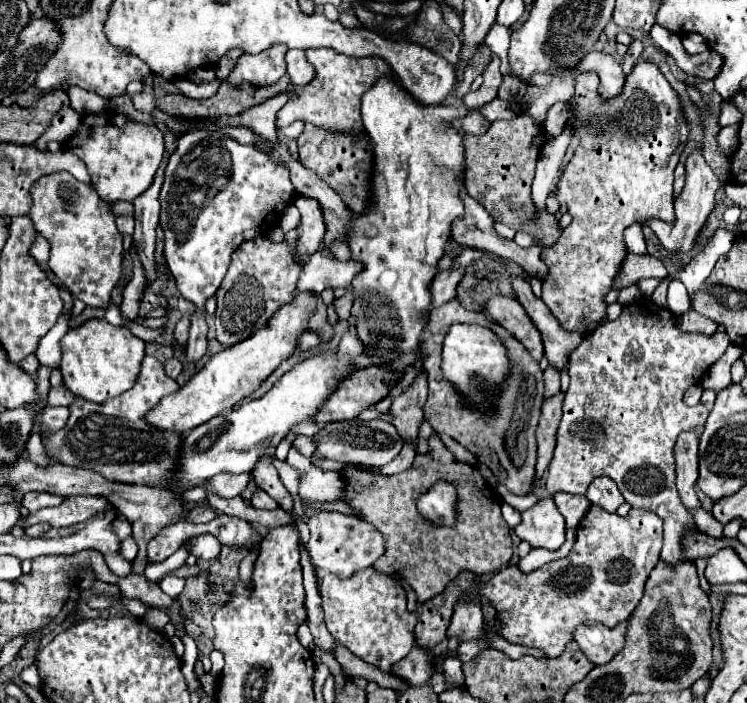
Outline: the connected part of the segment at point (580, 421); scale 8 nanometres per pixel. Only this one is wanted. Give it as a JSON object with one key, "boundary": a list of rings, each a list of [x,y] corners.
{"boundary":[[[645,295],[639,297],[639,299],[635,299],[635,301],[629,303],[629,305],[623,305],[623,311],[621,311],[619,319],[615,319],[615,321],[611,321],[611,323],[605,323],[603,327],[599,327],[599,329],[595,329],[593,333],[585,335],[585,339],[581,341],[581,345],[577,347],[577,351],[573,351],[571,361],[569,361],[571,385],[569,385],[569,391],[565,393],[565,399],[563,399],[563,419],[561,419],[561,425],[559,425],[559,431],[557,431],[555,453],[553,453],[553,459],[551,459],[549,469],[547,469],[547,483],[545,483],[547,491],[549,491],[551,495],[555,495],[557,491],[565,491],[565,493],[573,493],[573,495],[585,495],[589,483],[591,483],[595,477],[607,475],[607,477],[611,477],[611,479],[617,483],[621,495],[625,497],[625,501],[627,501],[631,507],[649,509],[649,511],[657,513],[657,515],[665,521],[665,545],[663,545],[663,551],[661,551],[661,561],[663,561],[663,563],[669,563],[669,565],[675,565],[675,563],[681,563],[681,561],[691,561],[691,559],[687,559],[687,557],[683,555],[683,551],[681,551],[681,539],[683,539],[689,531],[697,529],[697,525],[695,525],[693,517],[689,515],[689,511],[685,509],[685,505],[681,503],[681,499],[679,499],[679,495],[677,495],[677,489],[675,489],[675,467],[673,467],[675,459],[673,459],[673,447],[675,447],[675,441],[677,441],[679,433],[683,433],[683,431],[695,431],[695,429],[699,429],[699,427],[705,425],[707,415],[709,415],[707,407],[705,407],[705,405],[695,405],[695,407],[685,405],[685,403],[683,403],[683,393],[687,391],[689,385],[695,385],[695,383],[701,381],[701,377],[707,373],[707,369],[725,353],[727,347],[729,347],[729,337],[727,337],[725,333],[719,333],[719,331],[717,331],[715,335],[711,335],[711,337],[701,335],[701,333],[689,333],[689,335],[685,335],[683,331],[677,329],[675,315],[673,315],[669,309],[657,307],[657,305],[655,305],[649,297],[645,297]]]}

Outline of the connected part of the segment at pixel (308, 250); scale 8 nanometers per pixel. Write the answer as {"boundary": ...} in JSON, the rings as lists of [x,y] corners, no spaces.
{"boundary":[[[297,197],[295,207],[301,213],[299,239],[297,239],[295,249],[299,255],[311,255],[317,251],[319,243],[323,241],[323,233],[325,233],[321,207],[317,207],[317,201],[309,197]]]}

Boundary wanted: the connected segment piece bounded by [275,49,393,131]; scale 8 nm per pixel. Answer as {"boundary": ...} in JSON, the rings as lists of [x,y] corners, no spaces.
{"boundary":[[[307,49],[305,53],[307,53],[307,61],[315,67],[315,79],[305,87],[295,87],[295,85],[289,87],[289,91],[295,91],[297,97],[291,99],[277,113],[275,125],[283,129],[293,121],[303,119],[303,121],[313,123],[317,127],[329,127],[329,131],[357,131],[357,127],[363,129],[363,123],[361,123],[361,93],[367,91],[377,79],[391,77],[393,75],[391,67],[381,57],[347,57],[347,55],[341,55],[333,49]]]}

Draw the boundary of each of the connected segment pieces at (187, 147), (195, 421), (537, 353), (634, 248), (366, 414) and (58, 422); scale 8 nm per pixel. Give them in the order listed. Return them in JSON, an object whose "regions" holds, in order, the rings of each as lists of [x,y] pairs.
{"regions":[[[[191,131],[177,139],[177,147],[169,157],[165,169],[165,181],[159,193],[161,213],[159,225],[165,233],[165,259],[171,275],[175,277],[179,293],[191,301],[197,309],[191,315],[191,333],[187,341],[187,359],[199,361],[207,349],[207,321],[205,321],[205,301],[215,297],[215,291],[225,277],[231,261],[231,253],[249,239],[265,235],[273,229],[285,207],[293,201],[293,185],[289,183],[289,171],[273,163],[257,147],[241,145],[219,131]]],[[[299,291],[295,295],[295,301],[281,307],[281,311],[269,321],[269,327],[257,331],[253,339],[245,339],[245,343],[237,343],[237,347],[223,349],[221,353],[213,355],[203,365],[203,369],[199,369],[197,375],[193,375],[181,389],[163,397],[145,415],[145,421],[161,431],[185,433],[221,413],[231,411],[235,403],[259,389],[259,385],[281,365],[281,361],[285,361],[295,351],[297,337],[307,331],[307,317],[311,317],[315,301],[315,295]]],[[[495,295],[495,299],[489,299],[487,311],[501,327],[505,327],[511,335],[515,335],[517,341],[525,345],[525,349],[531,353],[535,361],[541,361],[543,357],[541,333],[515,297]]],[[[633,223],[625,229],[623,233],[623,239],[625,239],[625,245],[627,245],[627,251],[629,253],[641,253],[645,255],[647,249],[645,249],[645,239],[643,239],[643,233],[641,233],[641,225],[639,223]]],[[[373,408],[361,412],[354,420],[370,421],[373,419],[383,419],[390,423],[391,416],[388,412],[379,412]]],[[[49,407],[41,411],[41,423],[45,423],[45,429],[49,431],[59,431],[65,427],[69,419],[69,409],[67,407]]]]}

